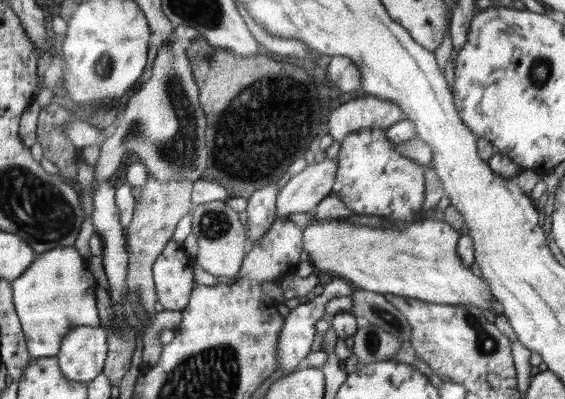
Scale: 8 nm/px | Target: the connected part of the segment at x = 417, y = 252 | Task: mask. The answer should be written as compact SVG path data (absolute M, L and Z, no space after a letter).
M313 214L313 219L302 228L302 242L303 249L309 254L309 261L313 264L314 269L317 272L327 273L330 275L341 276L342 279L353 282L362 288L362 290L375 292L386 297L403 296L409 298L417 298L423 302L431 302L436 304L441 304L442 306L477 306L479 309L489 309L490 303L489 300L494 300L494 297L490 294L489 284L481 277L473 275L471 269L466 268L461 260L457 257L456 247L457 242L459 241L460 234L453 229L450 224L447 224L445 221L439 221L437 219L424 219L411 223L411 225L405 227L403 230L386 230L385 227L371 227L371 226L356 226L351 222L347 222L343 217L334 219L327 217L325 219L317 219Z

